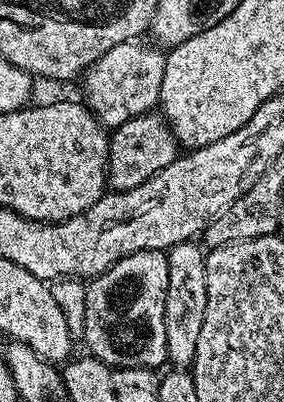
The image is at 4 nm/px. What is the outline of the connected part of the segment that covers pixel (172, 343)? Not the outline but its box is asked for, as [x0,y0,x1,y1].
[165,240,207,366]

